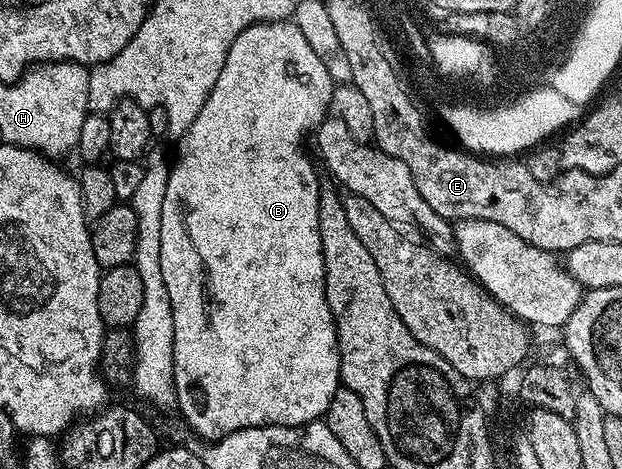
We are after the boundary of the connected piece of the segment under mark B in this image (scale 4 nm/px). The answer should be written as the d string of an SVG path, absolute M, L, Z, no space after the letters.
M267 20L250 24L232 42L224 58L224 66L204 106L200 106L200 114L196 114L196 122L192 122L192 126L181 133L178 153L173 153L168 190L164 190L164 211L160 213L160 274L164 274L164 286L172 302L172 362L178 395L177 411L182 412L187 426L195 432L191 433L203 441L219 440L236 430L261 428L263 424L283 424L297 428L313 420L322 420L332 402L332 394L336 394L340 387L342 375L338 357L338 331L326 301L324 254L318 229L320 176L314 173L314 164L302 149L306 135L309 132L311 135L327 119L335 87L333 78L328 74L328 66L316 58L316 50L308 46L304 34L300 34L293 22Z

